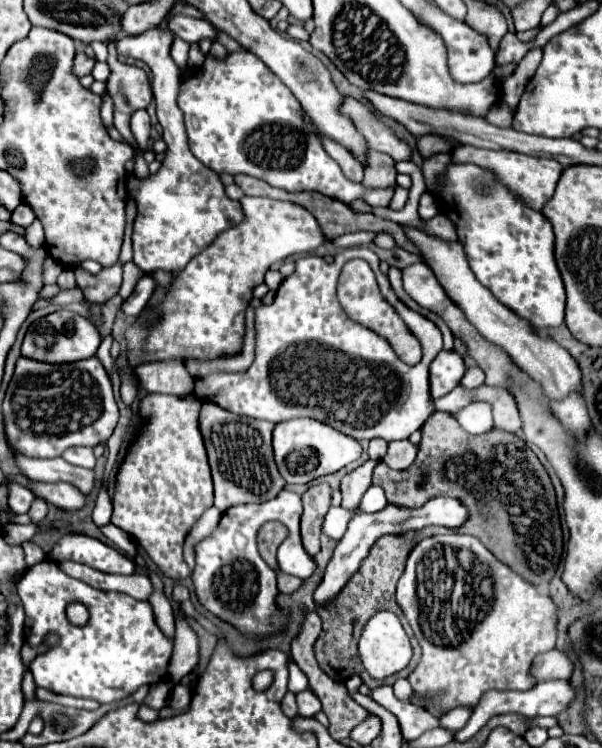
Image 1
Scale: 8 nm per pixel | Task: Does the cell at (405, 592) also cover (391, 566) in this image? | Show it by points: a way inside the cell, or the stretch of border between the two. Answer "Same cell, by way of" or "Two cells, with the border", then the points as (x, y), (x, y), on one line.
Two cells, with the border (412, 672), (420, 662), (421, 647), (402, 608), (396, 601), (396, 587), (405, 571), (412, 549), (422, 539), (442, 534)

